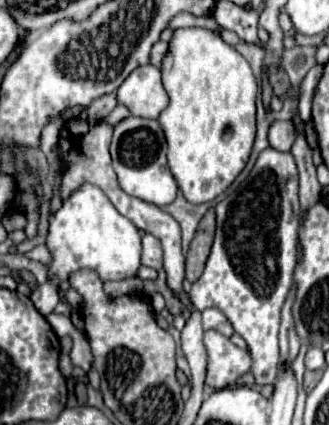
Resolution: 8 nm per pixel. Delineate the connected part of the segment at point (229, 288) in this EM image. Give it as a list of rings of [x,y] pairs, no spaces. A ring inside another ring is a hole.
[[[266,148],[260,152],[252,174],[238,192],[236,200],[218,202],[216,206],[216,238],[212,252],[208,256],[204,274],[192,284],[190,302],[196,310],[206,310],[208,306],[220,308],[226,318],[232,322],[234,330],[246,340],[252,354],[252,376],[258,386],[274,384],[276,368],[280,360],[278,354],[278,326],[280,326],[280,308],[286,300],[286,294],[292,286],[292,270],[296,266],[296,244],[298,244],[298,224],[300,224],[300,202],[298,202],[298,178],[296,178],[294,158],[284,158],[282,152]]]

